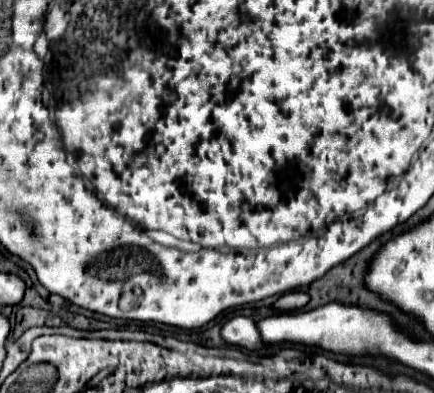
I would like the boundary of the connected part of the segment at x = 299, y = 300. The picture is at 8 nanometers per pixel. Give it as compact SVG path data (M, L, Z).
M287 293L287 295L279 297L273 303L273 309L279 309L279 311L295 311L295 309L305 307L307 301L309 301L309 295L307 293Z

